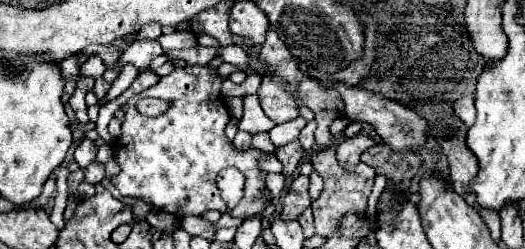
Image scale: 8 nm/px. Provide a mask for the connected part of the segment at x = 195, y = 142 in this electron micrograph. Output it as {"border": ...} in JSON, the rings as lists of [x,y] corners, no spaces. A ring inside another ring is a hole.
{"border":[[[185,65],[181,69],[175,69],[169,75],[161,77],[157,85],[141,91],[139,95],[133,95],[127,101],[127,113],[125,113],[125,121],[121,125],[121,135],[113,143],[115,161],[119,163],[121,171],[115,177],[111,177],[111,183],[121,191],[121,195],[139,197],[141,201],[145,201],[153,209],[171,213],[175,217],[177,217],[177,213],[181,213],[181,219],[189,217],[189,215],[203,215],[209,209],[217,209],[221,213],[229,213],[231,217],[239,217],[239,219],[251,219],[251,217],[263,213],[263,209],[267,207],[267,201],[261,201],[261,193],[265,193],[267,173],[261,173],[261,167],[257,165],[257,161],[261,157],[265,157],[265,151],[259,151],[253,147],[247,151],[241,151],[225,137],[225,127],[231,115],[227,111],[225,99],[221,97],[221,91],[219,91],[221,81],[223,79],[217,77],[217,71],[211,71],[207,67],[197,67],[197,65],[195,67]],[[143,97],[167,99],[167,101],[171,101],[171,107],[159,117],[137,115],[137,101]],[[229,165],[237,167],[247,179],[245,181],[245,197],[239,201],[239,205],[235,209],[229,209],[223,203],[223,199],[219,197],[219,191],[215,187],[217,173]]]}

